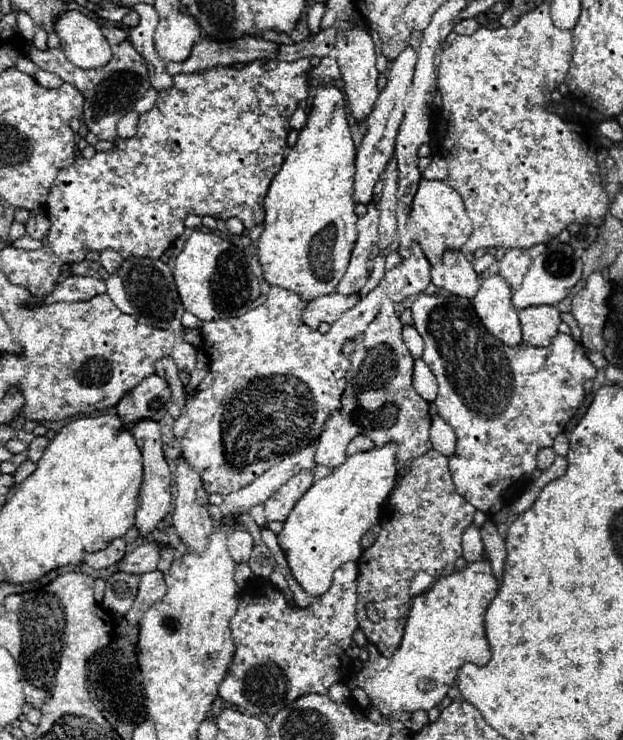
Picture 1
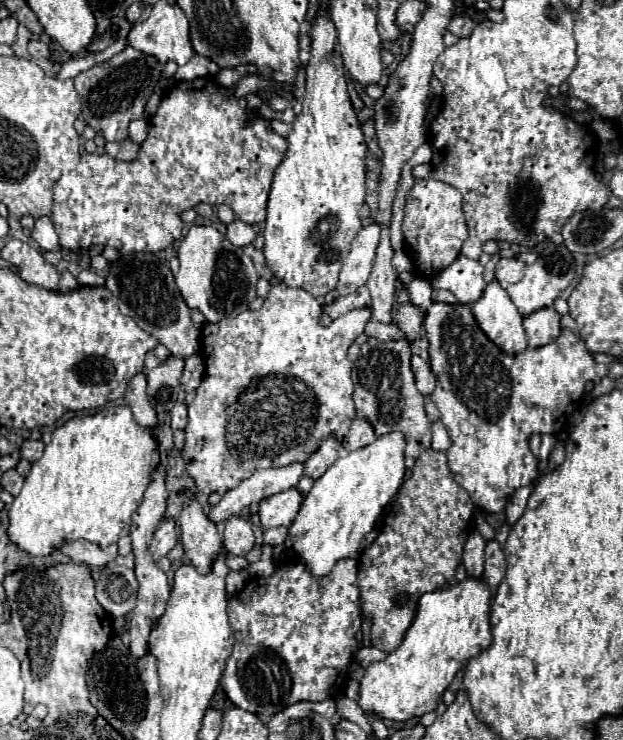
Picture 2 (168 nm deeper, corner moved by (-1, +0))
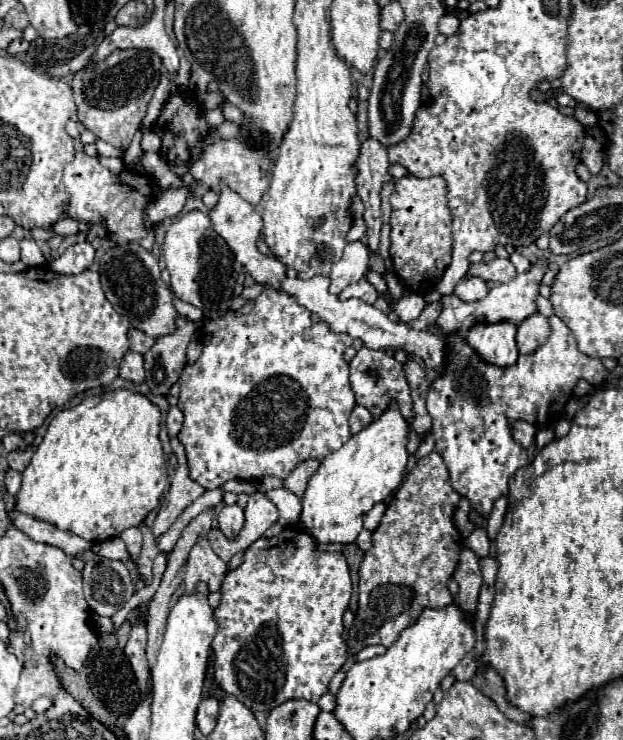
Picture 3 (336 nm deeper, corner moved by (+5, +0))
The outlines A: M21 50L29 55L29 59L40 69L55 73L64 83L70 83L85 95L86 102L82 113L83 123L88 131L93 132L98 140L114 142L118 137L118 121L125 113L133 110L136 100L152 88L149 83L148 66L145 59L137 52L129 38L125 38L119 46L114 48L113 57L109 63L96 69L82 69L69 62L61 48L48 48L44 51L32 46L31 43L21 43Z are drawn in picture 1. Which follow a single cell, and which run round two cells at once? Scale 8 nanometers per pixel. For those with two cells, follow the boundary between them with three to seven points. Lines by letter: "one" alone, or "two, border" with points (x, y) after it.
A: one

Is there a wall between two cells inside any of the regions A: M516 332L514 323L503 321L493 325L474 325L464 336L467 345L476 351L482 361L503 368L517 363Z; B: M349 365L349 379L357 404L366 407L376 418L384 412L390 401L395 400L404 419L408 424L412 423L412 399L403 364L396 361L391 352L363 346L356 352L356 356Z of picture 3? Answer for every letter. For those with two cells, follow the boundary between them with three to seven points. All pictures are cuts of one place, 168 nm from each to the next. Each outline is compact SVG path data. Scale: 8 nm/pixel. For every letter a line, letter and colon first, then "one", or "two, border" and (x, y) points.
A: one
B: one

